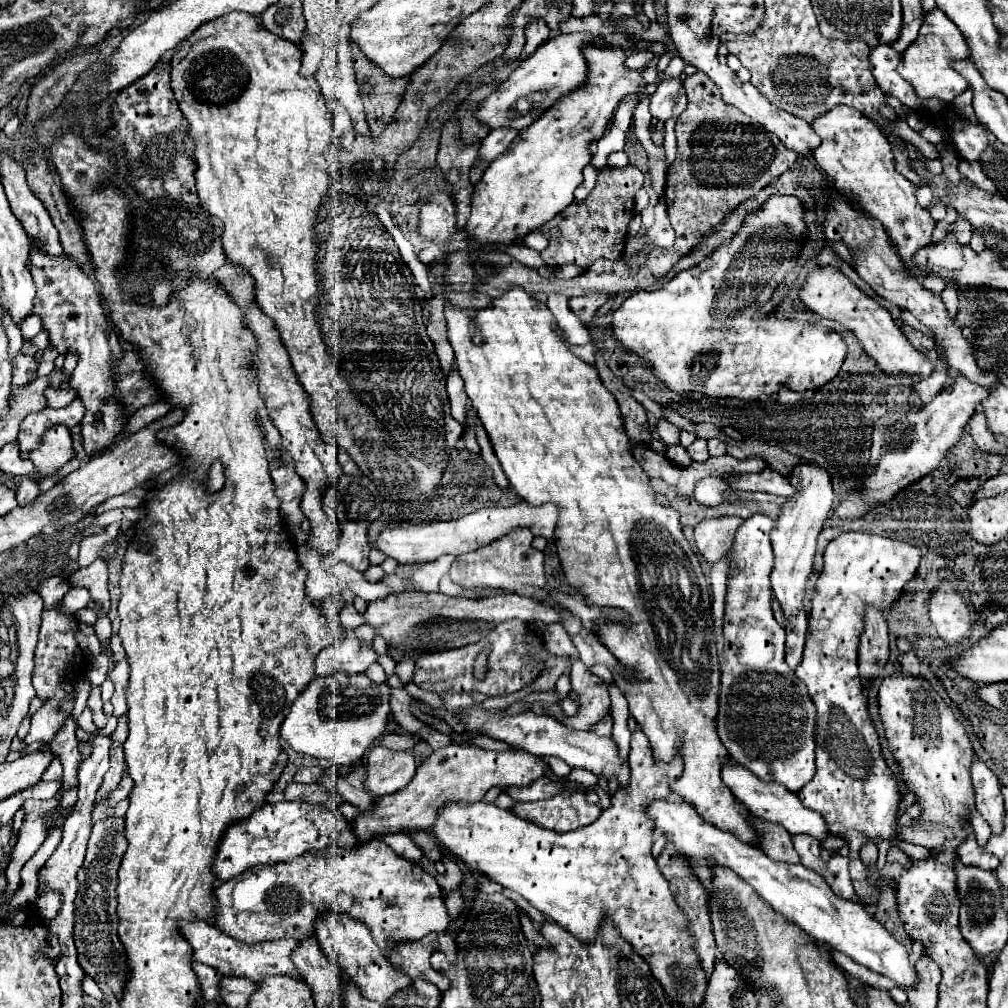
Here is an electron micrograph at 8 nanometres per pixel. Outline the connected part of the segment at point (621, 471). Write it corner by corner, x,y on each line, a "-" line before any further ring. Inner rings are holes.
515,286
511,288
505,296
497,298
491,302
491,308
485,310
459,310
453,306
445,308
445,316
447,316
447,328
449,328
449,340
451,346
455,350
455,366
465,382
465,394
471,400
471,406
475,408
481,424
485,426
491,446
495,450
495,456
499,458
503,472
507,474
511,488
517,492
517,496
521,496
525,502
533,504
533,506
541,506
541,504
555,504
559,508
559,520
557,520
557,538
555,538
555,546
557,546
557,554
561,560
561,568
563,574
569,582
569,586
573,586
579,594
585,596
587,602
593,602
593,606
617,606
621,610
625,610
629,614
629,626
617,626
617,622
605,622
605,626
597,626
597,636
601,638
601,642
609,648
609,652
621,662
621,666
625,666
625,670
629,672
625,674
613,674
615,684
621,688
623,696
629,702
629,714
635,718
635,722
639,724
639,728
645,732
645,736
651,742
653,748
653,756
659,762
671,762
675,756
683,758
683,772
677,780
671,782
671,790
677,792
685,802
689,802
691,806
695,806
695,810
713,826
717,826
719,830
731,832
733,836
737,836
739,840
751,844
751,846
759,846
759,834
753,828
753,814
733,798
731,790
723,784
721,780
721,766
725,766
725,762
733,764
729,758
729,752
725,750
723,742
717,736
717,714
719,714
719,686
721,686
721,670
719,670
719,660
717,660
717,644
715,644
715,634
713,634
713,618
711,618
711,594
707,588
707,580
703,578
701,572
701,564
699,564
699,556
693,552
691,544
687,542
687,538
683,536
681,530
681,522
679,522
679,512
673,510
669,506
669,502
659,496
651,484
649,484
649,476
643,472
643,468
637,464
631,446
629,446
629,436
625,432
625,424
621,420
621,412
617,406
615,396
603,386
603,382
599,380
597,370
583,362
581,358
577,358
575,354
569,352
569,348
565,346
565,342
561,342
557,338
557,334
553,332
555,326
555,318
549,312
549,308
545,304
539,304
531,294
527,294
523,288
-
469,324
475,324
477,328
481,328
483,336
485,336
485,344
483,346
475,346
469,334

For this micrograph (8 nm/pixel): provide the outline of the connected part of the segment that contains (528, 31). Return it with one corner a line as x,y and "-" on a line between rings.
537,20
537,22
529,22
529,26
525,26
525,38
527,38
527,44
525,44
525,50
521,54
521,58
527,58
531,56
531,52
535,52
537,46
541,46
547,38
551,36
551,30
545,22

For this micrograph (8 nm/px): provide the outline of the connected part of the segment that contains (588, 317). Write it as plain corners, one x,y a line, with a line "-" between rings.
589,294
589,296
579,296
579,298
569,298
569,308
579,316
581,324
587,326
593,320
597,308
601,308
609,298
611,296
607,294

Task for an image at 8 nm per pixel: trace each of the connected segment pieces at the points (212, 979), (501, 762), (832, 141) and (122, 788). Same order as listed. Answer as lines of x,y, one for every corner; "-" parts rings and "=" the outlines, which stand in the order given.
193,962
193,970
199,978
201,990
203,990
203,998
207,1002
215,1002
215,1004
223,1004
221,1002
221,994
219,994
219,984
221,984
221,976
217,970
201,964
201,962
=
449,744
441,750
435,750
427,760
423,760
413,776
413,780
397,790
395,794
381,796
377,800
377,808
371,812
363,812
355,822
353,830
359,836
359,842
371,840
373,834
389,834
403,830
429,830
445,804
471,804
479,802
485,792
493,786
527,786
533,780
541,778
547,770
543,758
525,754
523,750
505,750
493,752
483,750
479,746
461,746
=
835,106
831,112
821,114
811,122
811,128
821,134
821,146
813,150
813,158
829,180
845,194
855,194
861,210
883,222
889,238
895,242
897,252
905,264
913,260
913,254
931,244
933,218
915,200
917,186
895,170
893,148
887,136
869,118
861,118
861,112
849,106
=
125,774
125,776
121,778
121,782
119,782
115,792
111,792
111,800
109,800
109,804
115,806
115,804
127,798
129,792
131,792
131,788
133,788
133,782
131,782
131,778

